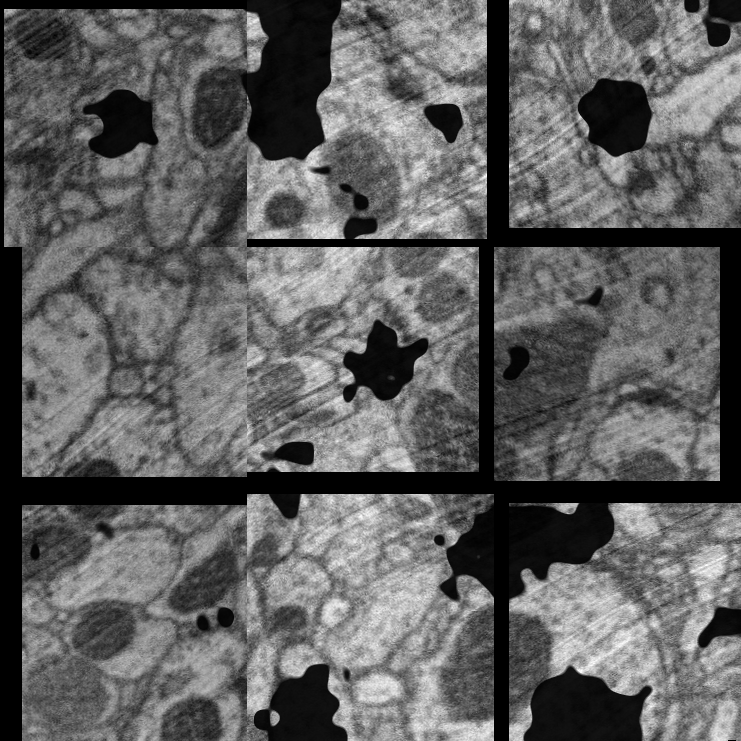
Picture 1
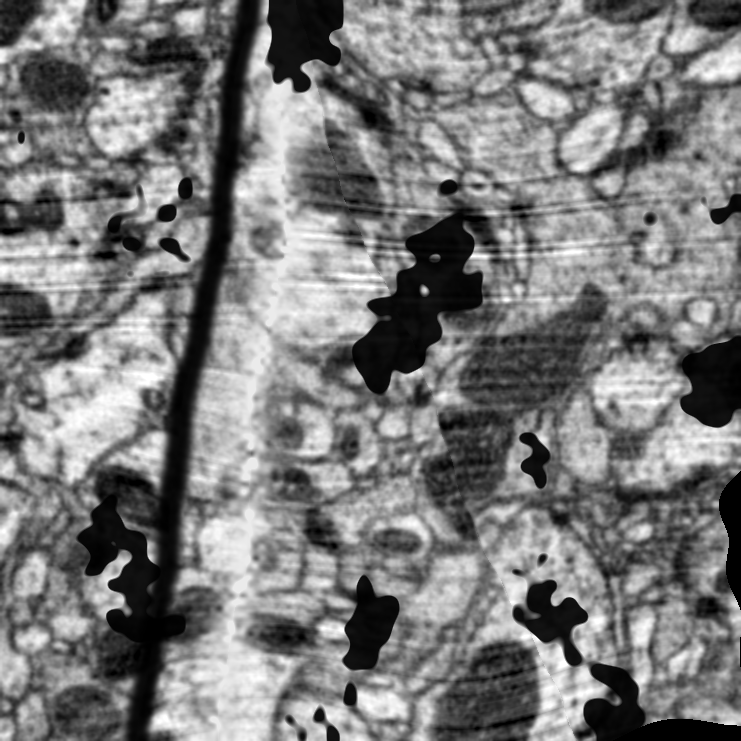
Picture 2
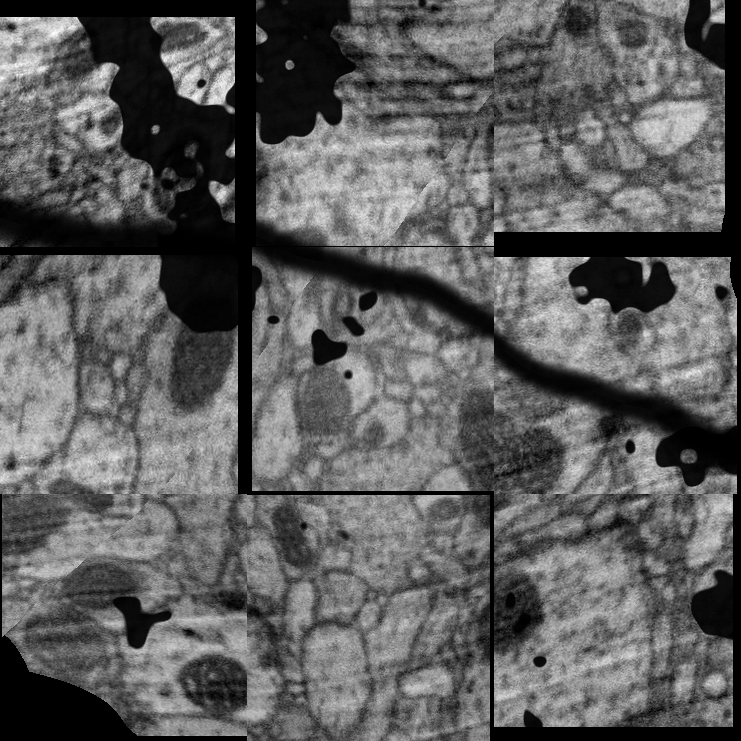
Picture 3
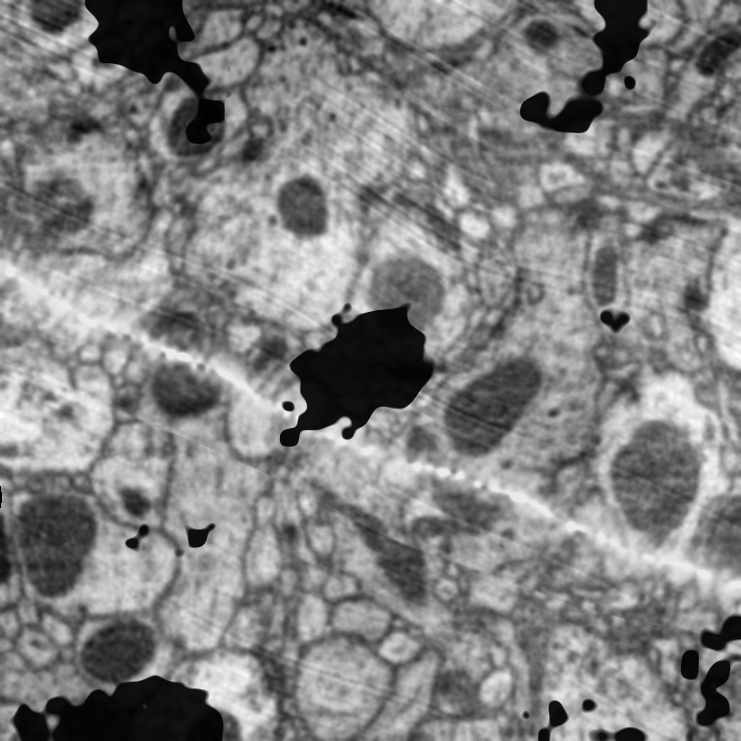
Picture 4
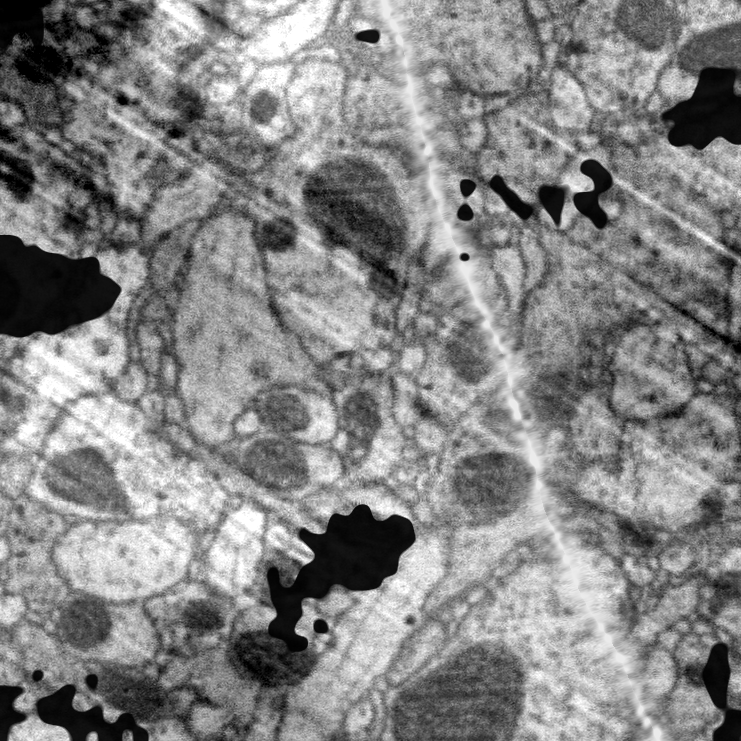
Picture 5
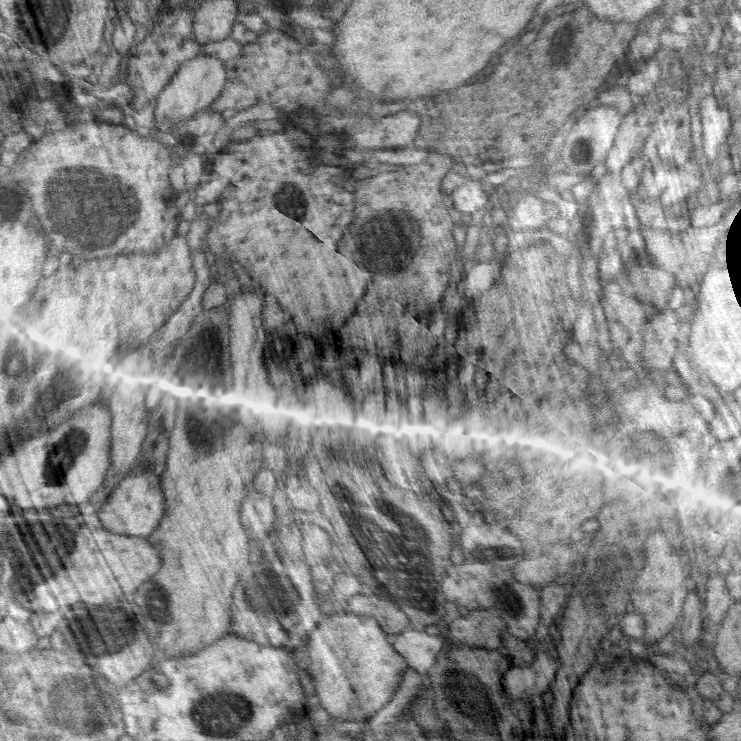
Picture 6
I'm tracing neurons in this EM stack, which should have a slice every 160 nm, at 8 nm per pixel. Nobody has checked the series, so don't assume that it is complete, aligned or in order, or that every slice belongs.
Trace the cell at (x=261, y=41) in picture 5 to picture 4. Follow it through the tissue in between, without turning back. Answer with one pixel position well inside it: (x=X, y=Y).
(x=227, y=67)

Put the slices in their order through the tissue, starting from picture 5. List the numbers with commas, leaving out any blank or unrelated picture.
5, 2, 1, 3, 4, 6

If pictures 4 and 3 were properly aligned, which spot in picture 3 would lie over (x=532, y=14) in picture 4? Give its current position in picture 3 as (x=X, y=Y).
(x=573, y=14)

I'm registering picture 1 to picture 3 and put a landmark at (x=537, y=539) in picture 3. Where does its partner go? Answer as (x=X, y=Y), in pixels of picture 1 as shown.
(x=540, y=585)

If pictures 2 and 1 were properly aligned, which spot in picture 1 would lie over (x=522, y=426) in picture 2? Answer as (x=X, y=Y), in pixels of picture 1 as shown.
(x=523, y=447)

